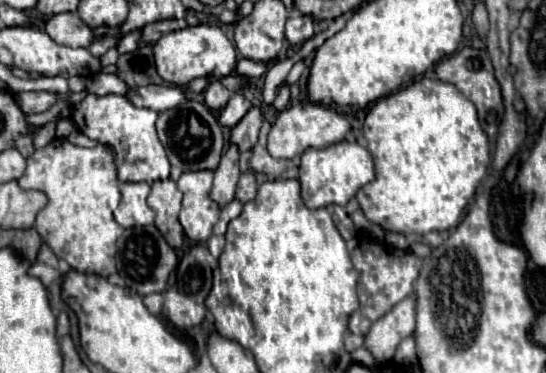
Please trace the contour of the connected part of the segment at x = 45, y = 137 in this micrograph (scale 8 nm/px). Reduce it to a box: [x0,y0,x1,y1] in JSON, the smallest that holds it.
[34,120,56,150]

